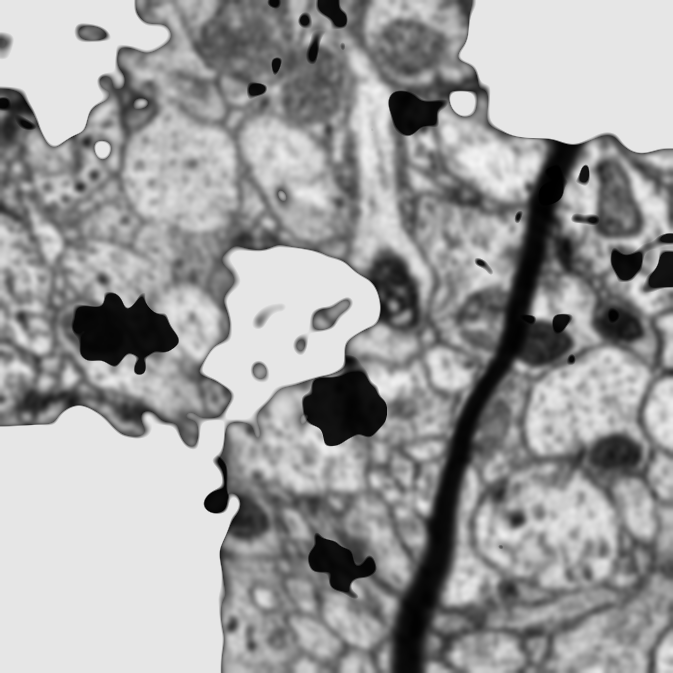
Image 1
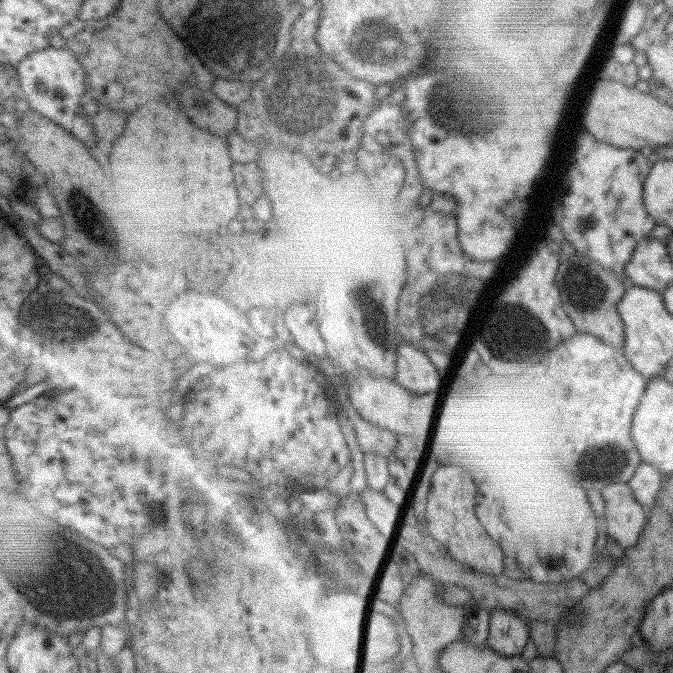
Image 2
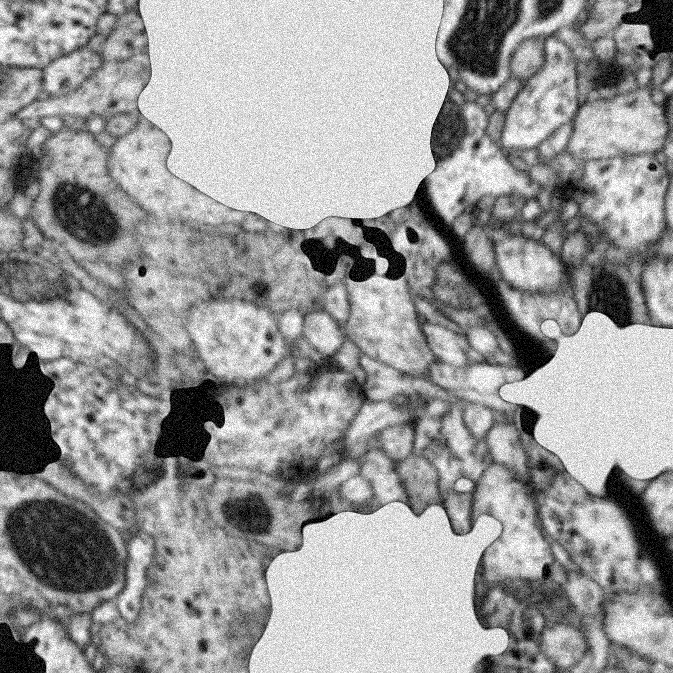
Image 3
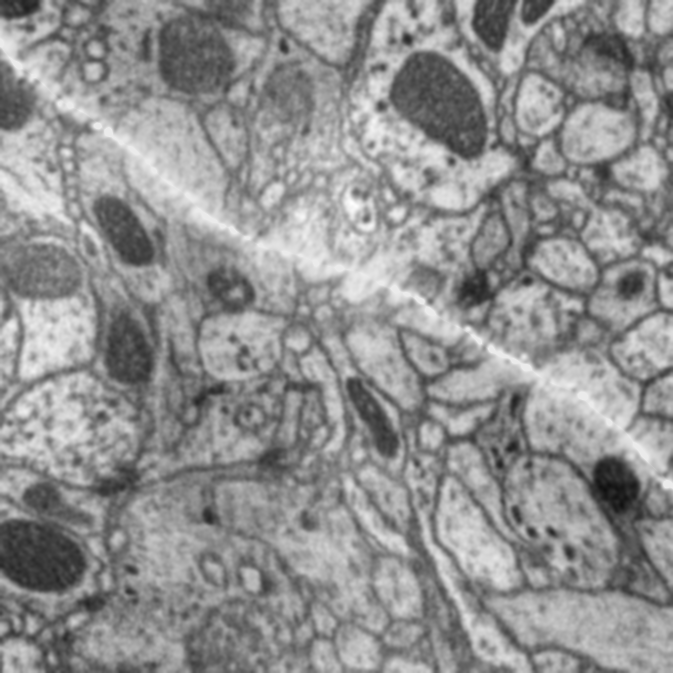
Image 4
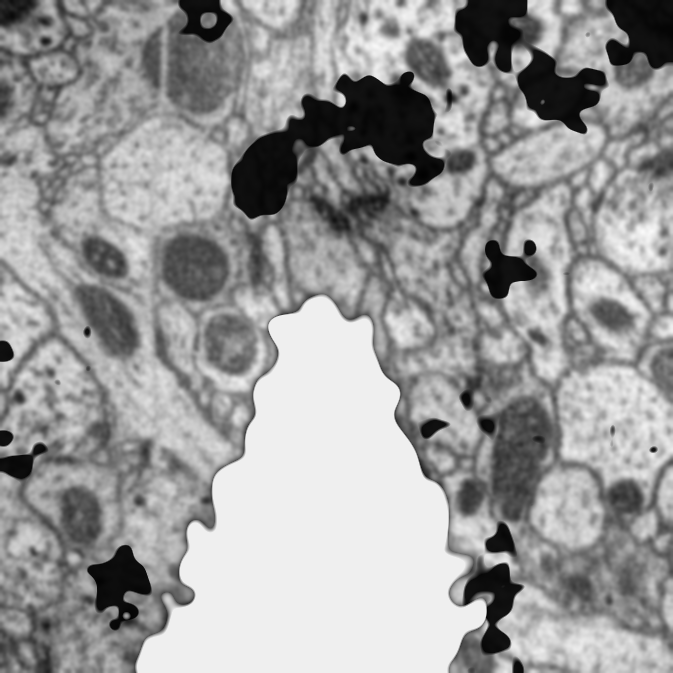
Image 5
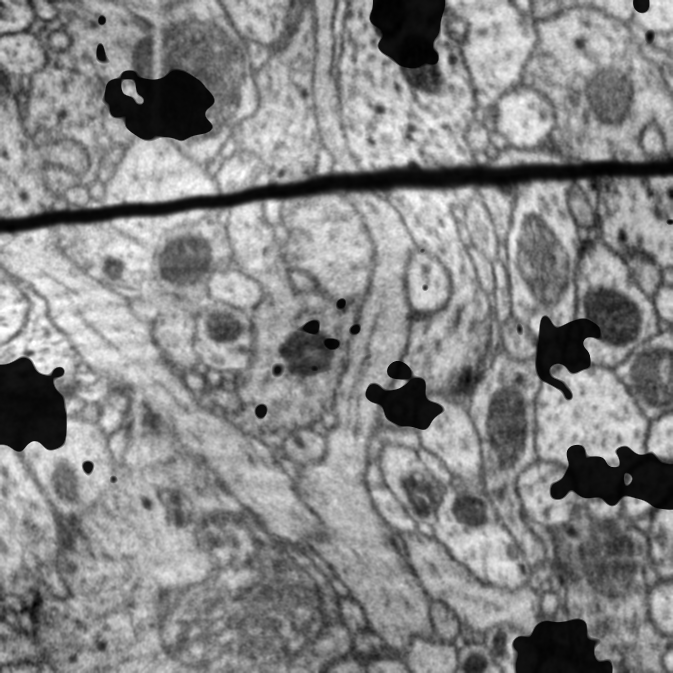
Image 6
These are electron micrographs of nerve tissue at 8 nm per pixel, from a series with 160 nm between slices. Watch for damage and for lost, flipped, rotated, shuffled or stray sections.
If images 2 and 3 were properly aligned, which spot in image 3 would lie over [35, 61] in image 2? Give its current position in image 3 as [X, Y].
[66, 67]

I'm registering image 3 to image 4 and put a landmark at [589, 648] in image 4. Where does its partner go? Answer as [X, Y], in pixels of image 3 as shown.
[607, 640]

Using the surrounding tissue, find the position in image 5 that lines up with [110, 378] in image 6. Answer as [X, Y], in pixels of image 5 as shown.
[128, 415]

